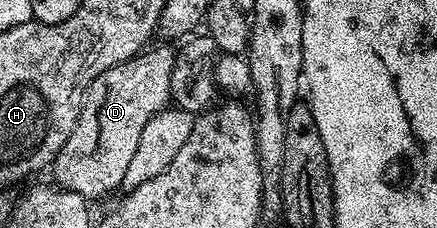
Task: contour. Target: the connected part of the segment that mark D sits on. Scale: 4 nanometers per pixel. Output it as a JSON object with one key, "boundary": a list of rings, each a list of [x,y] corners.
{"boundary":[[[164,42],[160,46],[153,45],[130,61],[107,69],[91,82],[78,123],[52,165],[53,181],[57,185],[89,200],[123,185],[143,129],[158,111],[167,109],[171,103],[170,77],[176,57],[175,49],[166,45]]]}

